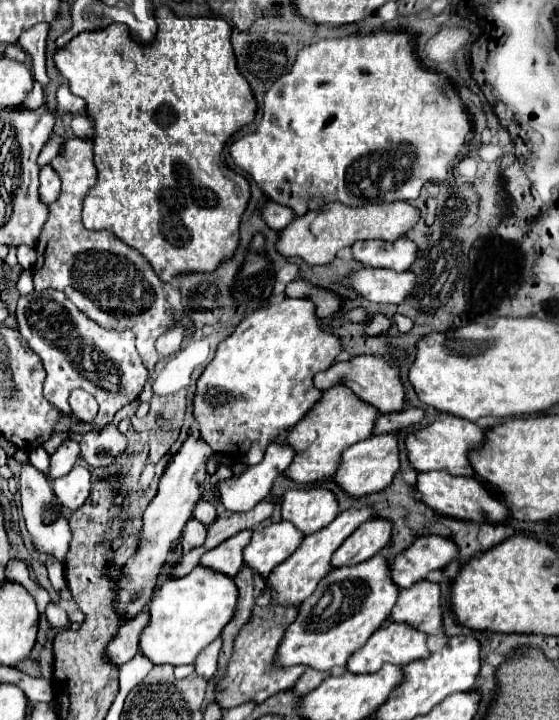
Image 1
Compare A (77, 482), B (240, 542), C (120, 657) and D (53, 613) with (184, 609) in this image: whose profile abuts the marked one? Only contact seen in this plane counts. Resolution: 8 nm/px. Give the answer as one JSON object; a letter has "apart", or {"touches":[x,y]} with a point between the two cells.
{"A":"apart","B":{"touches":[217,570]},"C":{"touches":[144,628]},"D":"apart"}

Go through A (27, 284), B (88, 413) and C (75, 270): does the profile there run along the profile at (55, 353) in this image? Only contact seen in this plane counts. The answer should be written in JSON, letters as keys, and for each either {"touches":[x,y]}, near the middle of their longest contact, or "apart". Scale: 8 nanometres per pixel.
{"A":{"touches":[28,292]},"B":{"touches":[89,394]},"C":{"touches":[97,322]}}

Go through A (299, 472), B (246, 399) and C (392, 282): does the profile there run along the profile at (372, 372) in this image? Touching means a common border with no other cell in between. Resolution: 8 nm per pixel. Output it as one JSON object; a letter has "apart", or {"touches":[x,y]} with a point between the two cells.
{"A":{"touches":[355,394]},"B":{"touches":[315,374]},"C":"apart"}

